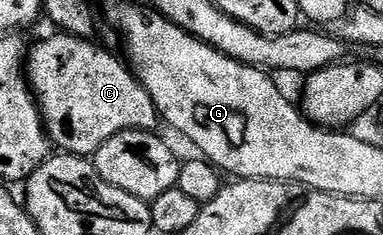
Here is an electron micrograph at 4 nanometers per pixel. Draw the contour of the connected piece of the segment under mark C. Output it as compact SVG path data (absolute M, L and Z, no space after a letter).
M66 34L54 35L40 44L30 45L25 57L25 75L39 111L43 113L43 127L56 149L72 156L91 158L99 147L113 138L113 134L125 130L150 132L158 129L161 117L153 98L149 98L143 83L122 59L119 61L113 53L91 44L95 42L90 39Z

